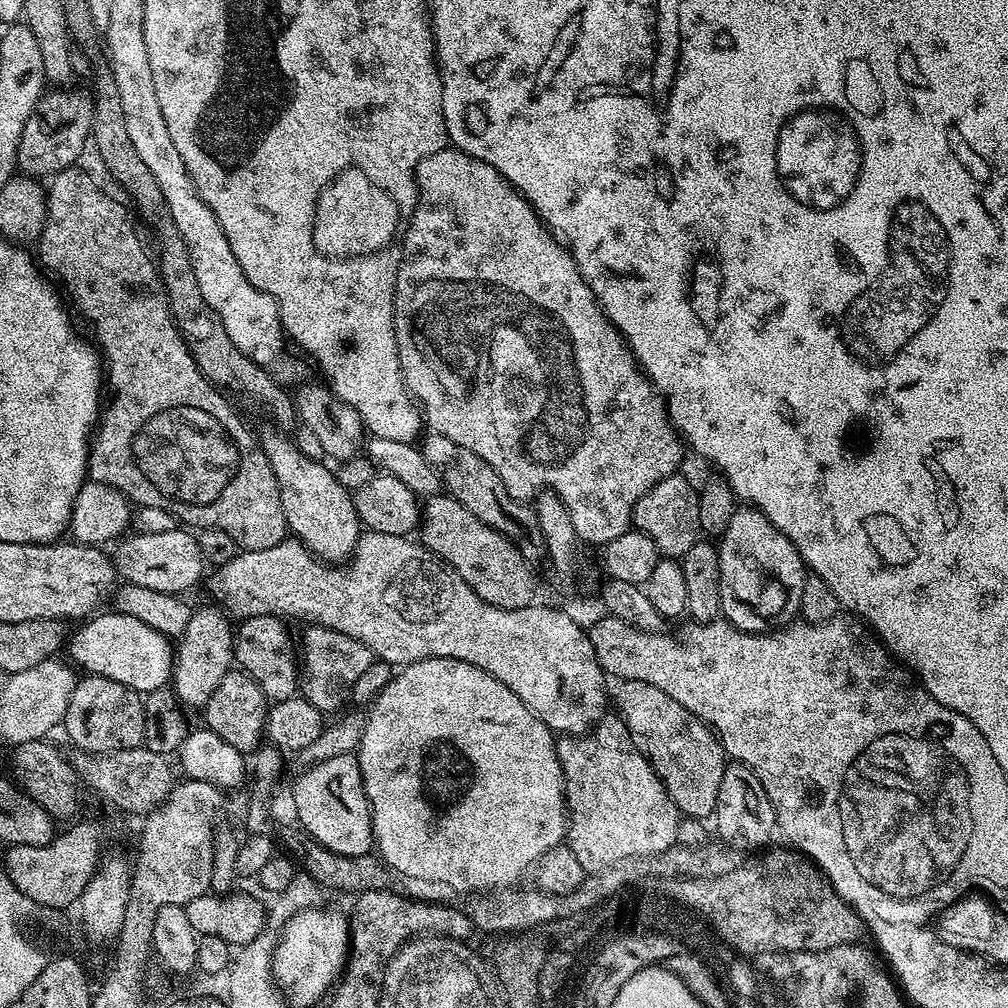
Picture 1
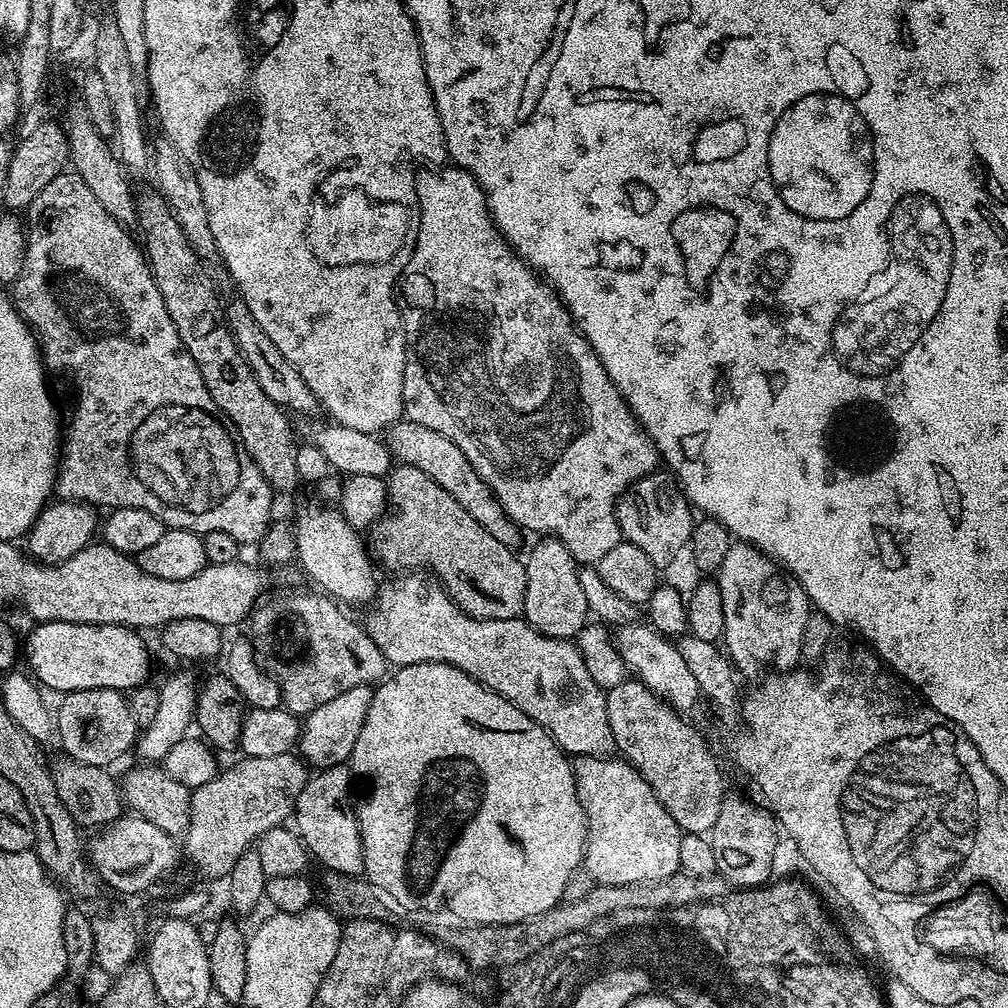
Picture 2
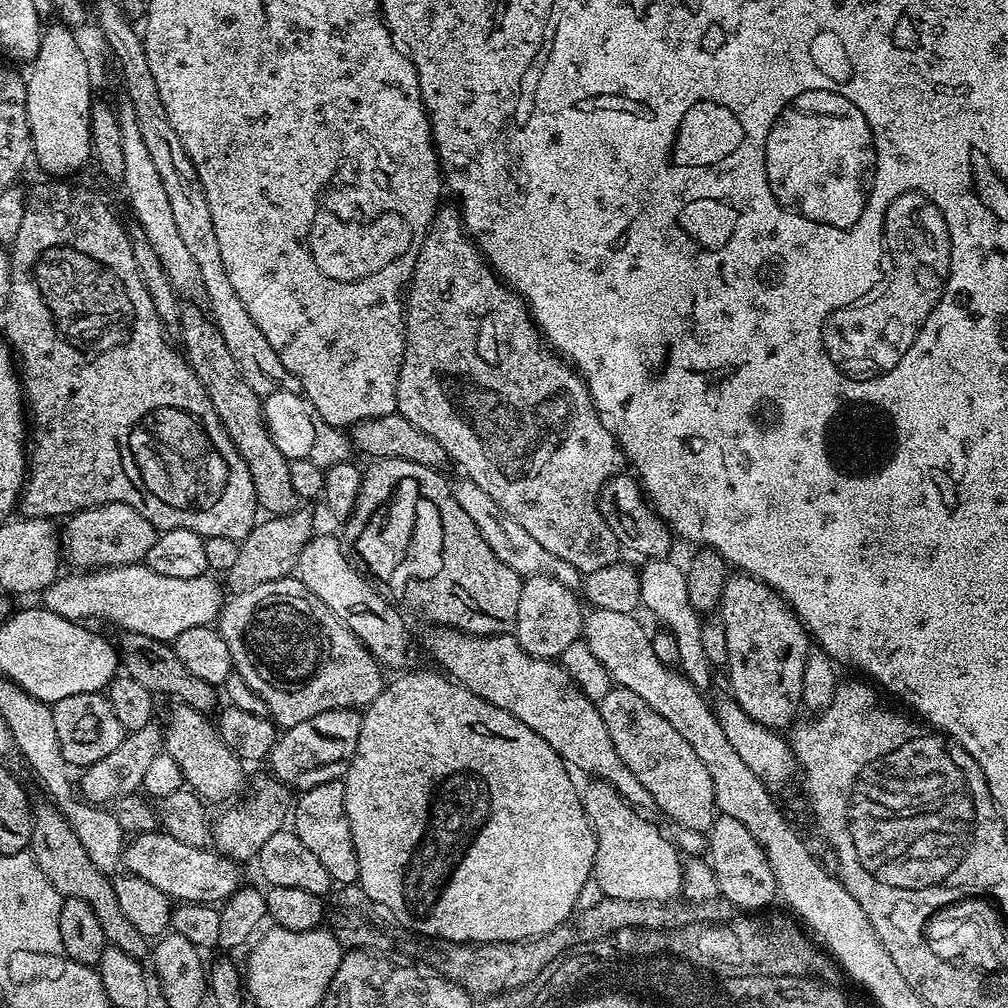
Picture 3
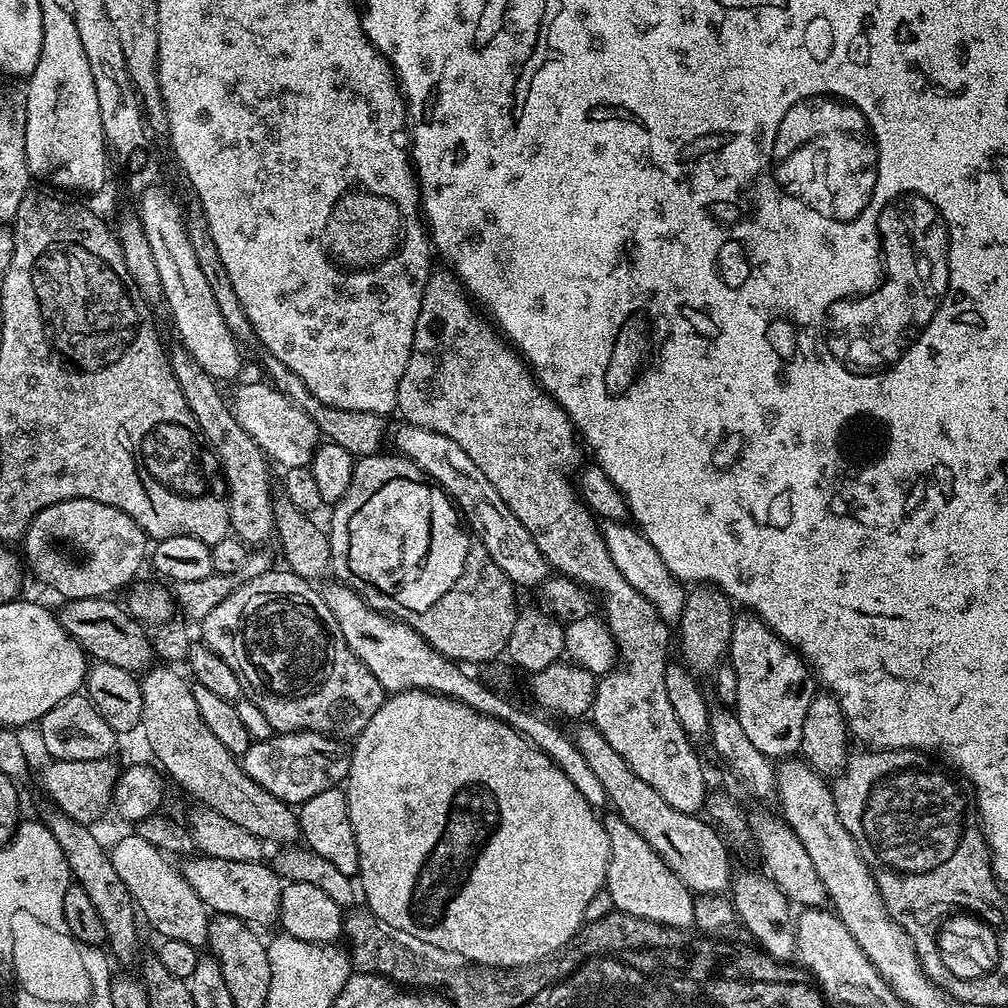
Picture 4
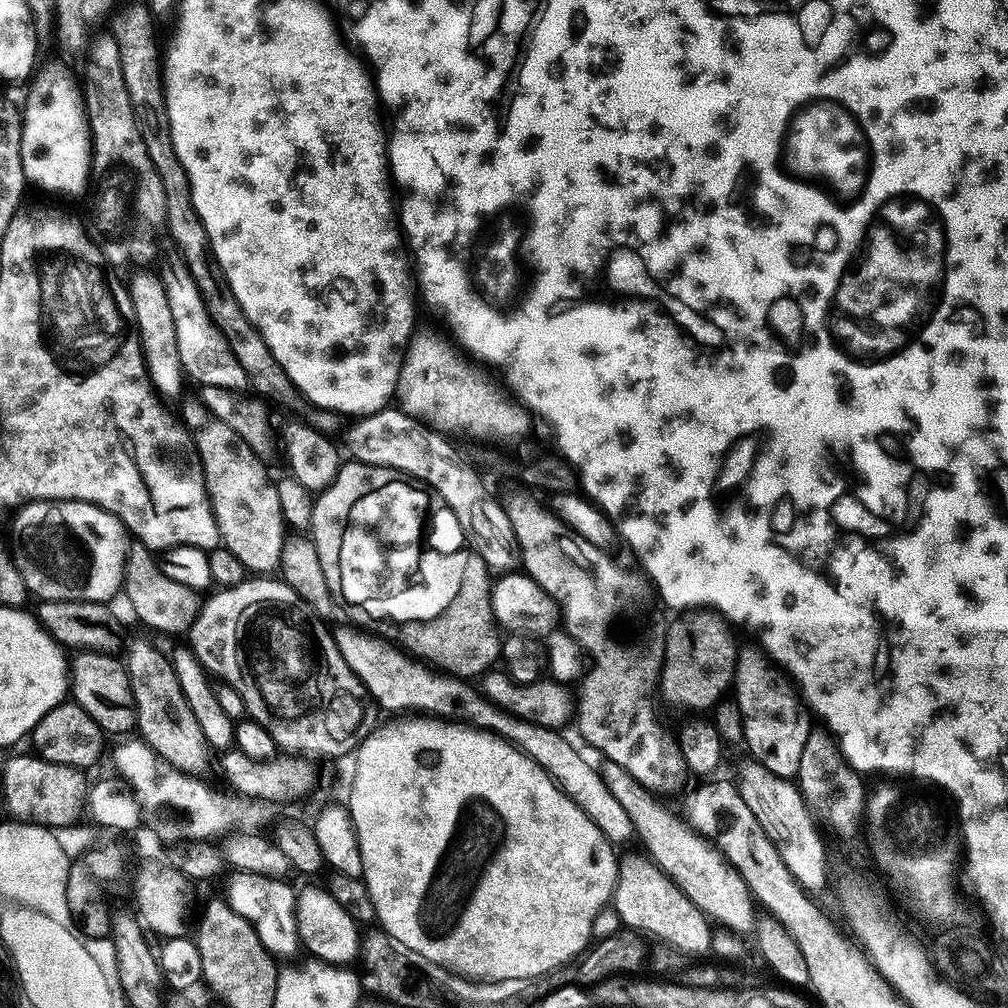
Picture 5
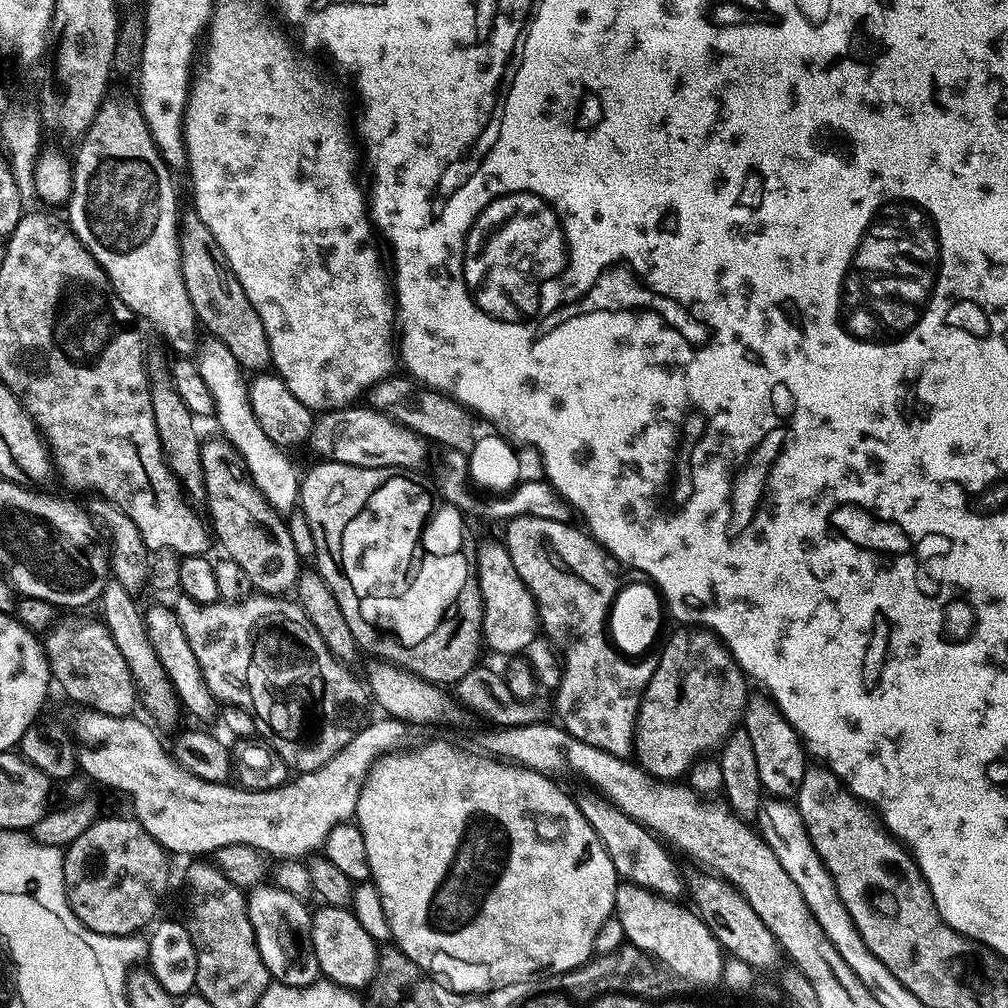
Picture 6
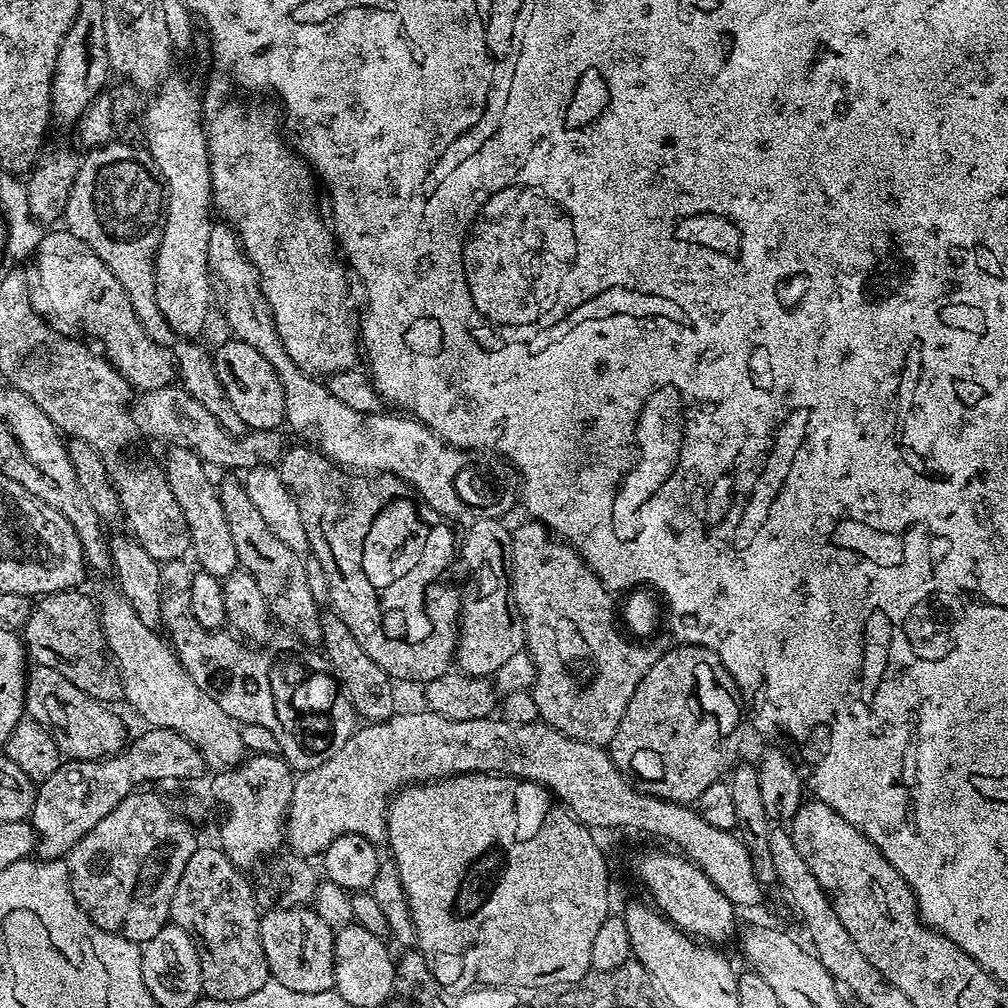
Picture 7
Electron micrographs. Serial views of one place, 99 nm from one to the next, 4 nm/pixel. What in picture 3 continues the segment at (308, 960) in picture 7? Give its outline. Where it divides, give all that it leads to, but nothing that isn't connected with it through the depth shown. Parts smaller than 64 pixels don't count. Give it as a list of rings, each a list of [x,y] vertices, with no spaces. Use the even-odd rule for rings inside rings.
[[[163,830],[133,835],[123,851],[122,864],[129,873],[156,886],[176,902],[224,902],[242,884],[241,865],[237,861],[207,847],[186,846],[186,842],[178,842],[178,838]]]

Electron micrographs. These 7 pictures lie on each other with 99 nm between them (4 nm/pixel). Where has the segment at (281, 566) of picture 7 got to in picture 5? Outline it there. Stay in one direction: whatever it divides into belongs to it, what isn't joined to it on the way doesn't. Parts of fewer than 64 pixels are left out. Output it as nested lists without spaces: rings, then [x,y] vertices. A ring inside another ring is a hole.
[[[200,399],[187,400],[183,401],[182,420],[194,430],[196,452],[200,456],[204,484],[223,547],[237,555],[251,573],[275,573],[281,567],[286,539],[286,525],[275,481],[268,477],[267,466],[245,437],[226,422],[213,420]]]

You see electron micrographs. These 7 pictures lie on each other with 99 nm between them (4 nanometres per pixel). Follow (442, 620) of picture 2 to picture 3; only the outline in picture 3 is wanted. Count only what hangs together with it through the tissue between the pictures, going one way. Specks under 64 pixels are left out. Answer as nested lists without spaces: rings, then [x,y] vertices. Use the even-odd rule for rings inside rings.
[[[451,626],[433,629],[428,636],[428,652],[451,679],[478,694],[478,698],[506,710],[506,714],[514,714],[518,722],[526,722],[526,726],[538,733],[577,773],[589,772],[589,777],[606,781],[637,810],[653,807],[650,790],[646,790],[646,786],[630,774],[630,766],[618,758],[618,750],[614,750],[614,742],[610,742],[610,730],[606,730],[606,722],[602,722],[597,701],[582,694],[563,664],[531,656],[522,650],[512,634],[471,636]]]

